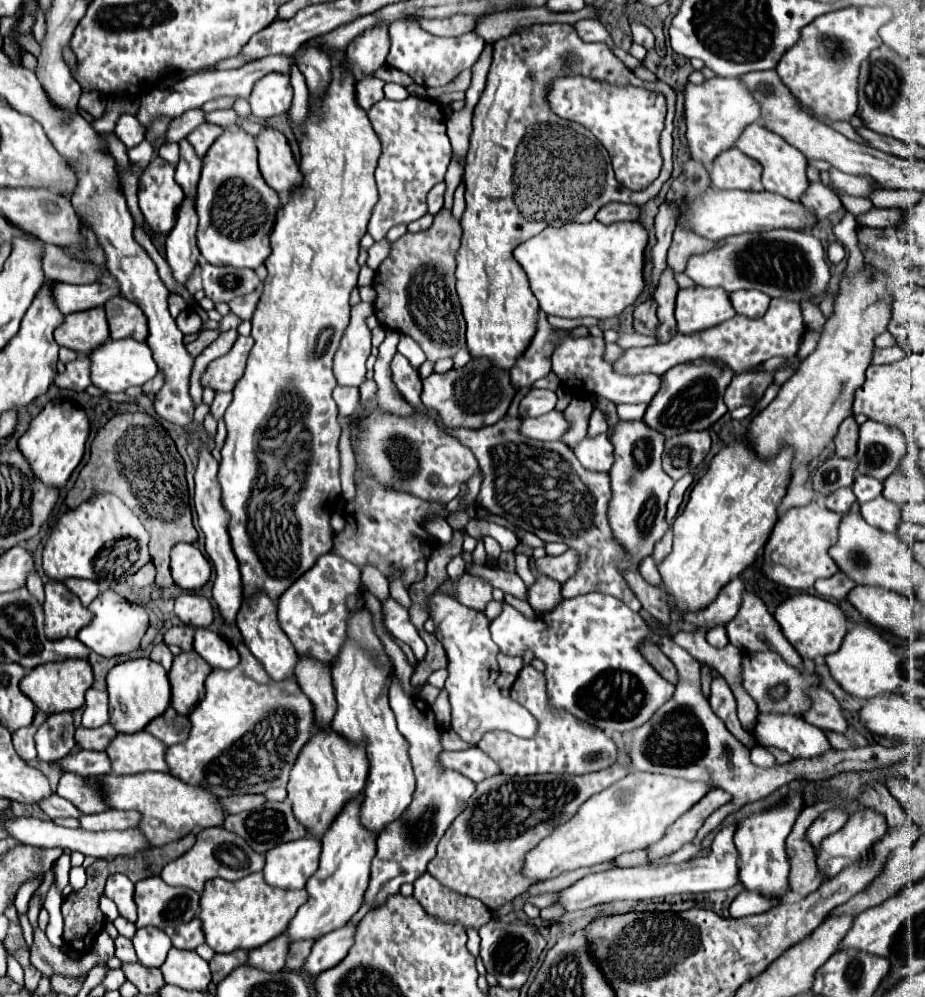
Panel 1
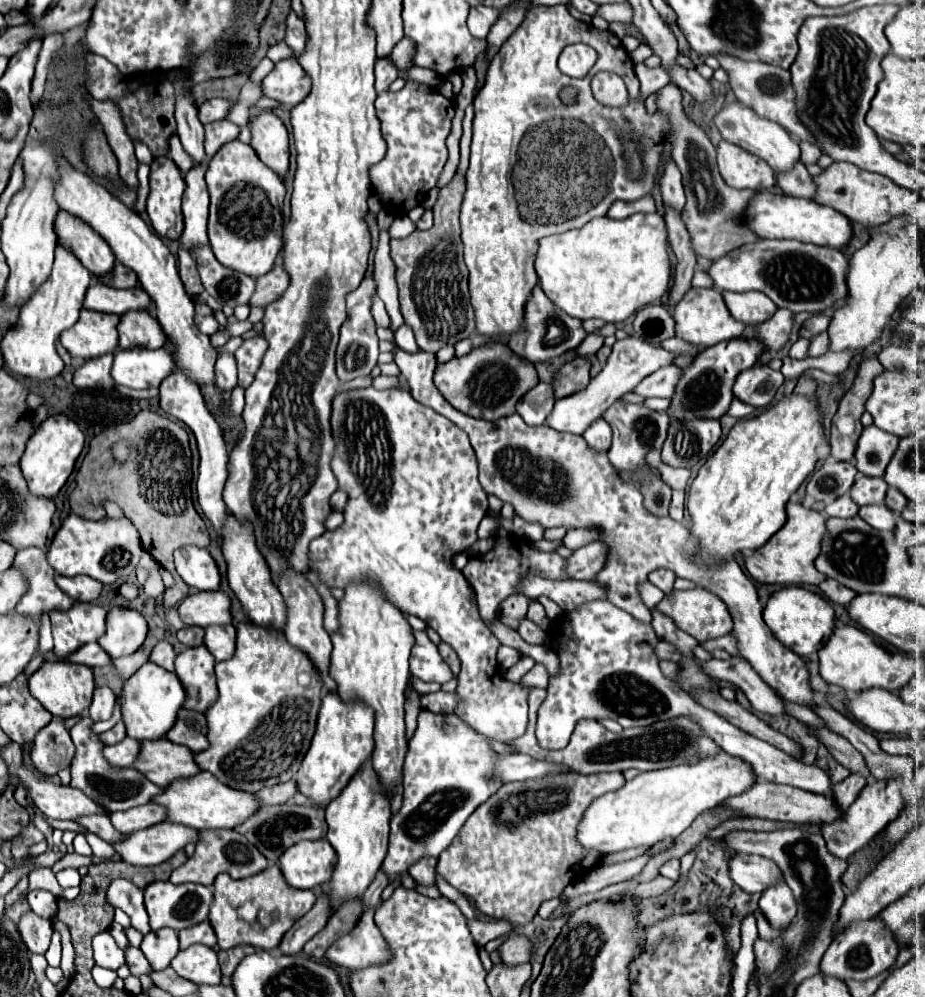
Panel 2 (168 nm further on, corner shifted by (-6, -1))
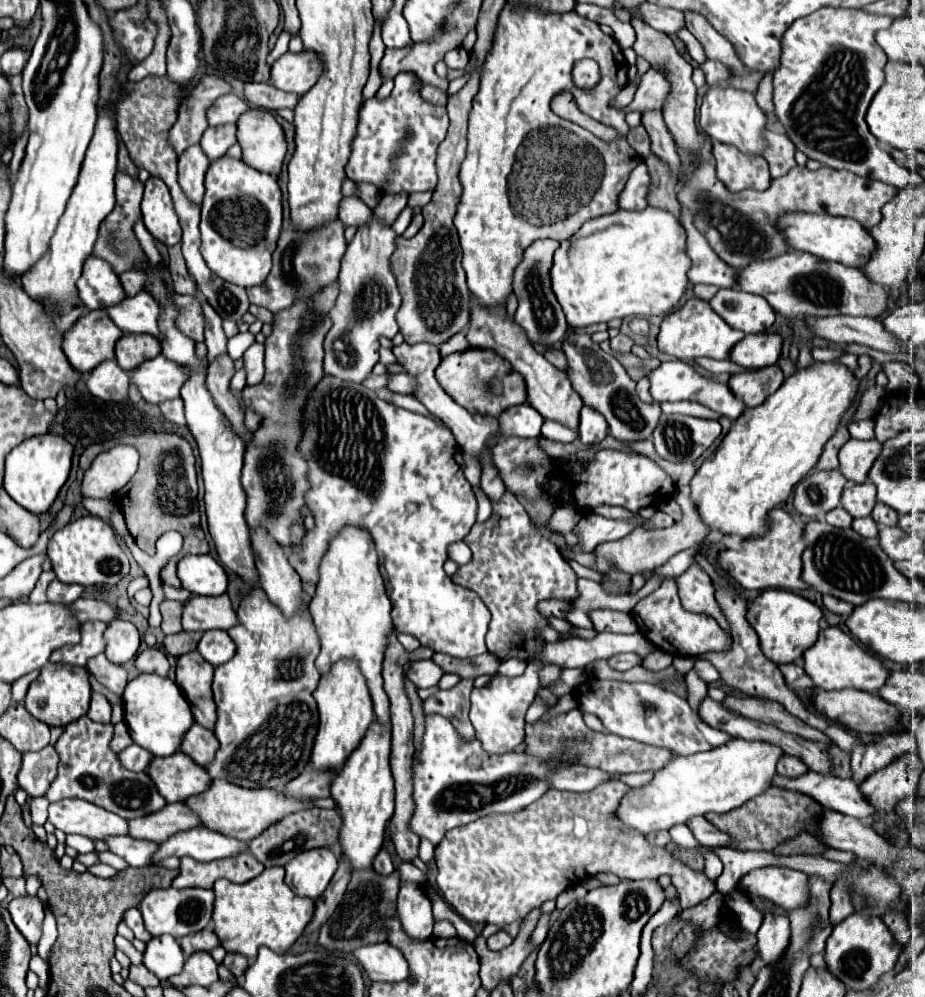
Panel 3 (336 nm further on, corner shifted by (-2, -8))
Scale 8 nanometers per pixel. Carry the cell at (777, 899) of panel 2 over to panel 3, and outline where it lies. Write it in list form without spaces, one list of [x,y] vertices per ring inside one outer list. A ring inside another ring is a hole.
[[[767,912],[757,932],[757,950],[763,962],[769,962],[769,958],[779,958],[783,946],[787,944],[787,934],[791,934],[787,918]]]

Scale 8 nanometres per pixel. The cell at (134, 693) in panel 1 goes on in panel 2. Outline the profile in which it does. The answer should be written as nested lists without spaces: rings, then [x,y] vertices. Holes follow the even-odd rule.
[[[151,661],[139,667],[135,675],[123,687],[123,723],[127,727],[127,735],[139,741],[163,739],[167,731],[175,725],[177,713],[185,703],[185,689],[179,683],[179,677]]]

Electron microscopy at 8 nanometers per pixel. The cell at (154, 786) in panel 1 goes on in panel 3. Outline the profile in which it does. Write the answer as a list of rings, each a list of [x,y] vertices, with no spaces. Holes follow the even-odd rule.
[[[213,780],[205,792],[183,800],[183,804],[199,816],[201,826],[245,842],[259,836],[271,822],[283,818],[283,814],[311,808],[307,802],[291,802],[291,798],[283,798],[283,792],[279,790],[269,790],[269,788],[247,790],[241,786],[231,786],[229,782],[223,780]]]

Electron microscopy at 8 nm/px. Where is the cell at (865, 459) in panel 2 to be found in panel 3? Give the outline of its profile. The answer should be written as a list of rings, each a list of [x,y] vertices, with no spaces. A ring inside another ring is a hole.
[[[851,438],[841,448],[841,472],[849,482],[863,484],[869,478],[869,470],[873,462],[877,460],[879,452],[883,450],[883,444],[875,438],[871,440],[855,440]]]

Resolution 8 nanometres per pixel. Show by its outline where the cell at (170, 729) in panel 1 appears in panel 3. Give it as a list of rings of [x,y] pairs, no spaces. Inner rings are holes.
[[[193,724],[183,734],[179,744],[179,750],[189,758],[193,758],[193,762],[197,762],[199,766],[205,766],[207,762],[211,762],[217,748],[219,748],[219,740],[215,738],[215,734],[199,724]]]

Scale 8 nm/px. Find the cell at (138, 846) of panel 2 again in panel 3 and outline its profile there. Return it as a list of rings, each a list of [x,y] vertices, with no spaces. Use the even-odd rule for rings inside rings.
[[[203,826],[177,832],[159,844],[159,850],[153,854],[151,862],[159,864],[169,856],[191,856],[199,862],[211,862],[227,856],[235,856],[247,850],[247,842],[239,842],[235,838],[227,838],[223,834],[215,834],[211,830],[203,830]]]

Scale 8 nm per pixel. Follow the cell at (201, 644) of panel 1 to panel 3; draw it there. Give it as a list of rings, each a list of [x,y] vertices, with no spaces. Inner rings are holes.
[[[207,630],[197,646],[199,654],[215,668],[229,662],[235,654],[235,644],[225,630]]]

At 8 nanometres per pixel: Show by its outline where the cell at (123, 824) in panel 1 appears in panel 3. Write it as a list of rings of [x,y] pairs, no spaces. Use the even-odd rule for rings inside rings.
[[[181,802],[175,804],[165,804],[163,810],[133,818],[127,822],[129,824],[129,836],[135,840],[151,840],[151,842],[163,842],[171,834],[179,830],[189,830],[199,826],[199,818],[191,814]]]

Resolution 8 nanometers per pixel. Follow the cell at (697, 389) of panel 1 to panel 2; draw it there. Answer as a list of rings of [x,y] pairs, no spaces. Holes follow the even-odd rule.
[[[729,339],[727,343],[717,343],[715,347],[707,347],[703,349],[695,361],[683,369],[683,377],[677,385],[675,395],[671,397],[671,407],[669,413],[675,419],[719,419],[721,415],[727,413],[729,403],[733,399],[733,383],[735,377],[753,367],[759,359],[759,355],[763,353],[763,347],[759,347],[759,343],[755,343],[753,339]]]

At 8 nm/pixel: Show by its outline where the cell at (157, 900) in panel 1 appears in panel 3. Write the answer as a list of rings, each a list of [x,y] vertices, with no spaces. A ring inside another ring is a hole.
[[[155,888],[147,892],[147,896],[141,900],[139,910],[143,914],[145,928],[153,936],[171,934],[173,938],[183,938],[187,934],[195,934],[203,930],[209,924],[213,912],[213,898],[215,898],[213,890],[203,890],[203,888],[183,888],[183,890]]]

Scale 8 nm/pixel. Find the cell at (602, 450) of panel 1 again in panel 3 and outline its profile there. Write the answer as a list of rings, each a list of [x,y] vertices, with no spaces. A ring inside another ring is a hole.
[[[583,406],[581,422],[579,422],[579,440],[583,444],[597,444],[607,436],[607,422],[603,416],[595,414],[595,410]]]

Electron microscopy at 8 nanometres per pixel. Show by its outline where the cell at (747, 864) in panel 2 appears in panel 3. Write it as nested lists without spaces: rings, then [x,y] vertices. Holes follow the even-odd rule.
[[[767,866],[745,874],[739,880],[739,888],[749,898],[767,898],[777,906],[791,908],[803,902],[803,894],[807,894],[807,876],[791,868]]]

